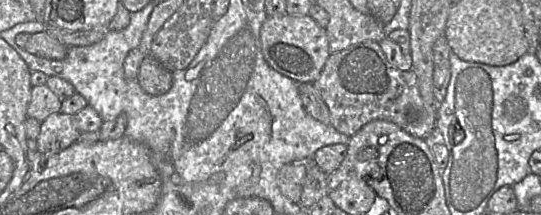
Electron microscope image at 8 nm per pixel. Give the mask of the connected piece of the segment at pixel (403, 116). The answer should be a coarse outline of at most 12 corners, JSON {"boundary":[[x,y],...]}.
{"boundary":[[368,40],[331,53],[313,84],[351,137],[395,123],[432,141],[437,107],[414,70]]}

